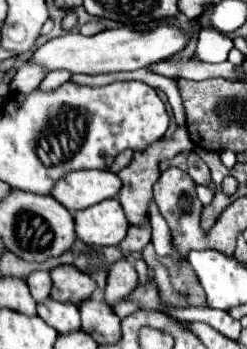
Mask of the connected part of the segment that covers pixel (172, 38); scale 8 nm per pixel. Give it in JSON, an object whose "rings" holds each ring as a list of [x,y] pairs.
{"rings":[[[157,26],[155,30],[147,32],[135,32],[129,28],[115,28],[115,30],[103,30],[95,36],[83,36],[83,34],[65,34],[59,38],[53,38],[39,46],[33,56],[27,60],[27,64],[35,64],[45,68],[47,72],[53,70],[67,70],[71,74],[109,74],[109,72],[121,72],[121,70],[137,70],[147,68],[155,62],[161,62],[175,52],[183,50],[187,44],[187,34],[177,28],[169,26]]]}

